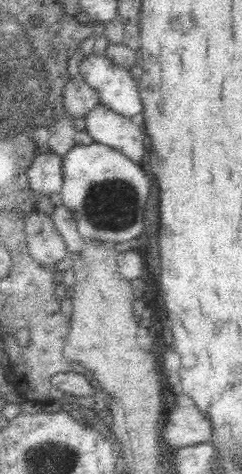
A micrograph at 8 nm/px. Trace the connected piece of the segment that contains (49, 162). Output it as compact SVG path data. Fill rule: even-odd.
M41 149L28 168L28 184L32 191L50 196L60 193L64 176L62 175L62 156L47 149Z

